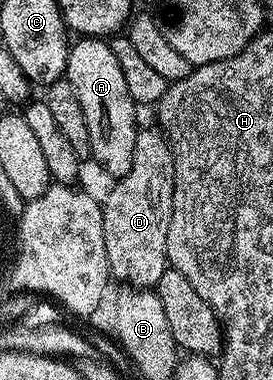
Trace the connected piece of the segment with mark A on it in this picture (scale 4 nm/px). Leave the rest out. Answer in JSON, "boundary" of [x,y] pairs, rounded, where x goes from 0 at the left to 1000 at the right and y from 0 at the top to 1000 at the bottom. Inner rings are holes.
{"boundary":[[[311,95],[289,97],[282,108],[249,137],[234,205],[264,221],[264,232],[278,232],[293,284],[308,284],[341,424],[359,424],[377,453],[407,458],[407,471],[429,474],[484,442],[484,389],[498,389],[498,358],[513,339],[513,324],[491,313],[498,274],[469,242],[454,189],[440,189],[425,137],[410,137],[403,111]]]}

